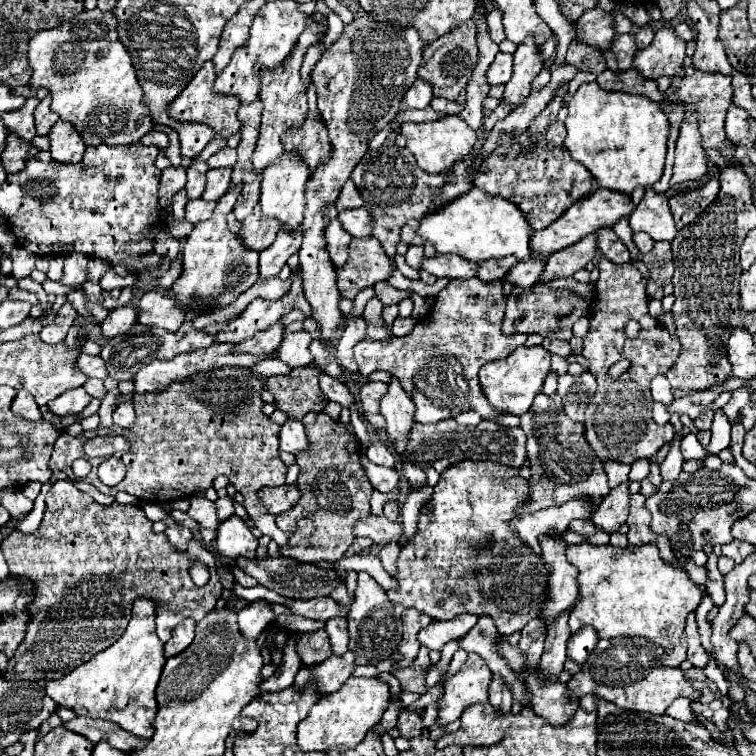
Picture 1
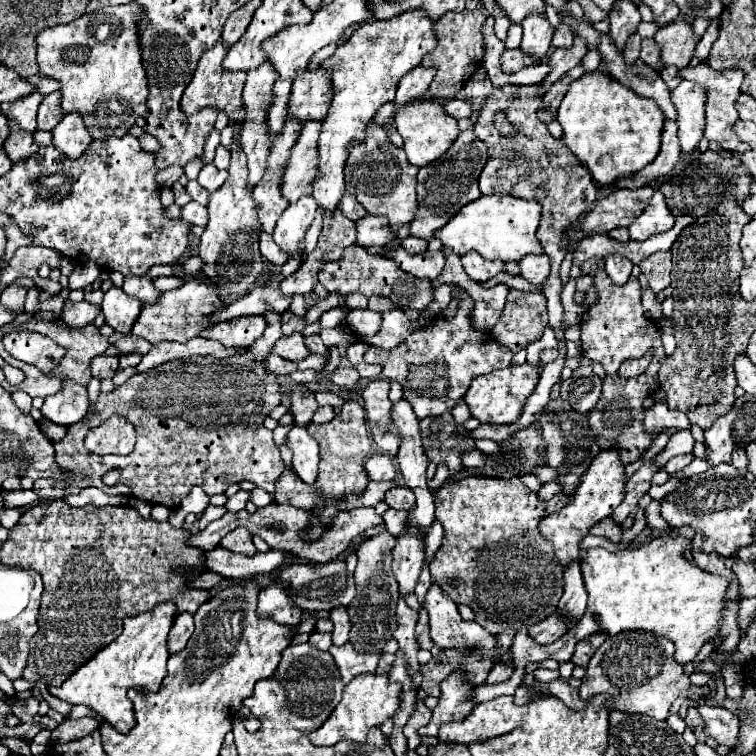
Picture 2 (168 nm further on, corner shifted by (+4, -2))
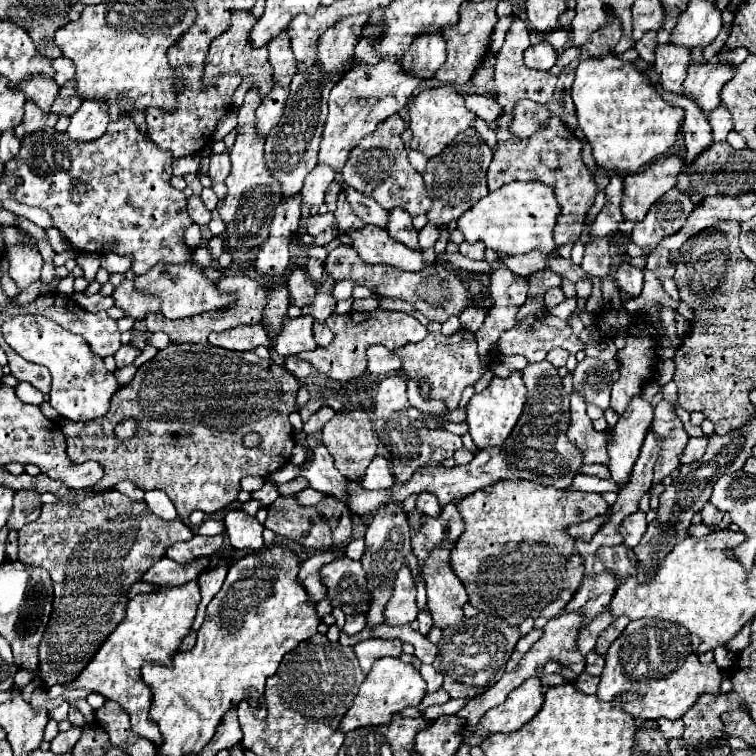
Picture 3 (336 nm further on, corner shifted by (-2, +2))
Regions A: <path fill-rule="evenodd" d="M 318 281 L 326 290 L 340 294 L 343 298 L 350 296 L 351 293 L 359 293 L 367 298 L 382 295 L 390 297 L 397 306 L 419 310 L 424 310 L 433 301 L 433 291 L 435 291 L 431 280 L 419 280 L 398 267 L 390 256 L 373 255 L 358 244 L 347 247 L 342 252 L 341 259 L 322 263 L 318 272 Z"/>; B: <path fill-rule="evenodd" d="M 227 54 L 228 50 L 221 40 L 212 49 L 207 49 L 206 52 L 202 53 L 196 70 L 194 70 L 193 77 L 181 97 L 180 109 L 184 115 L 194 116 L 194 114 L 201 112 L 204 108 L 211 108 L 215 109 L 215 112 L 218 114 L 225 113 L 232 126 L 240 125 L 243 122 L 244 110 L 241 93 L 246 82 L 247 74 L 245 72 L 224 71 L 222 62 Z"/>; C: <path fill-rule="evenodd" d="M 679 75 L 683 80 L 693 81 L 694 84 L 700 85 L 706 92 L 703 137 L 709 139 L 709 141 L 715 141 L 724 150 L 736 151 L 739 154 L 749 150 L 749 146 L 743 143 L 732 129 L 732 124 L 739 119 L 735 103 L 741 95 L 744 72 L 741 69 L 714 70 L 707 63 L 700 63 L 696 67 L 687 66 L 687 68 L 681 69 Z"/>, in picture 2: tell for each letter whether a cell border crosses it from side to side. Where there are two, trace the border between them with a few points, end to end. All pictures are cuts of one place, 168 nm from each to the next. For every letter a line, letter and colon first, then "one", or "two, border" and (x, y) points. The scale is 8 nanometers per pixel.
A: one
B: one
C: one

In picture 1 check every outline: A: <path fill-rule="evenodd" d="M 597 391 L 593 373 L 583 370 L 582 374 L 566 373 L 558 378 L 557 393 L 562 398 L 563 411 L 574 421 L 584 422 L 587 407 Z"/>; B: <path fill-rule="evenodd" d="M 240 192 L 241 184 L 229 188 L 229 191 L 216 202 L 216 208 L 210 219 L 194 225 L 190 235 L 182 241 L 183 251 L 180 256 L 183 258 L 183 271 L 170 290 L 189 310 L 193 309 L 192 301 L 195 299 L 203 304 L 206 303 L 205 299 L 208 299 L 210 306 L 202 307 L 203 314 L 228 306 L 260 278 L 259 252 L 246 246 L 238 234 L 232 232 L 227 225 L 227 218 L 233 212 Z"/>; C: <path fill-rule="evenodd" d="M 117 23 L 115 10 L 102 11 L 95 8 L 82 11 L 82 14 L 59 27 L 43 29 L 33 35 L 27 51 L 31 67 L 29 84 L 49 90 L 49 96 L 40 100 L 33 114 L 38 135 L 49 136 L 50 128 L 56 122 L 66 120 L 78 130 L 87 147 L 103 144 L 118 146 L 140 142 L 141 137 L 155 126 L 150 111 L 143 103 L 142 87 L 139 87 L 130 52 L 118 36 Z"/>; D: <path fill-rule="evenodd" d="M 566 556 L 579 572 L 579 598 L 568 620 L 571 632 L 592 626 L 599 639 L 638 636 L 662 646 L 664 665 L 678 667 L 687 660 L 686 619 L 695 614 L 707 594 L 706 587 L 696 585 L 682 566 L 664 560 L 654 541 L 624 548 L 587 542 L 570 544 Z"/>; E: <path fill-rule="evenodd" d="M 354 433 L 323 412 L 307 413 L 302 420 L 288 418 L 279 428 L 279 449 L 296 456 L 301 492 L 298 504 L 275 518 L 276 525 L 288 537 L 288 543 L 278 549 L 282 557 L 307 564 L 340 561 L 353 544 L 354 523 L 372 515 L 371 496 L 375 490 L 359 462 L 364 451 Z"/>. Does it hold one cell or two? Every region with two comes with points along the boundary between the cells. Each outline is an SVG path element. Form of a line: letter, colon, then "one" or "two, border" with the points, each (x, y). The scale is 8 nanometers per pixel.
A: one
B: one
C: two, border (49, 95), (50, 108), (60, 119)
D: one
E: two, border (301, 420), (300, 422), (308, 441), (308, 448), (295, 455)

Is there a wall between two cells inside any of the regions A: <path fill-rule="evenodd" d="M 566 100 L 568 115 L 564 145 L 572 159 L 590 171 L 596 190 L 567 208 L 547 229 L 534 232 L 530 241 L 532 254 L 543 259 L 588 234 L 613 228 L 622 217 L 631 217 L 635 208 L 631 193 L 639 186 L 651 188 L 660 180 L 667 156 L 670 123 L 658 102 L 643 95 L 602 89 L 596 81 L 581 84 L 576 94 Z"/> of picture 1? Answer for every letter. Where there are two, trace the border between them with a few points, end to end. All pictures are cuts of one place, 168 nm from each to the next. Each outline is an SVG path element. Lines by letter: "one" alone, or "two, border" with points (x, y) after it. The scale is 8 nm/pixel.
A: two, border (596, 187), (615, 190), (629, 197)

